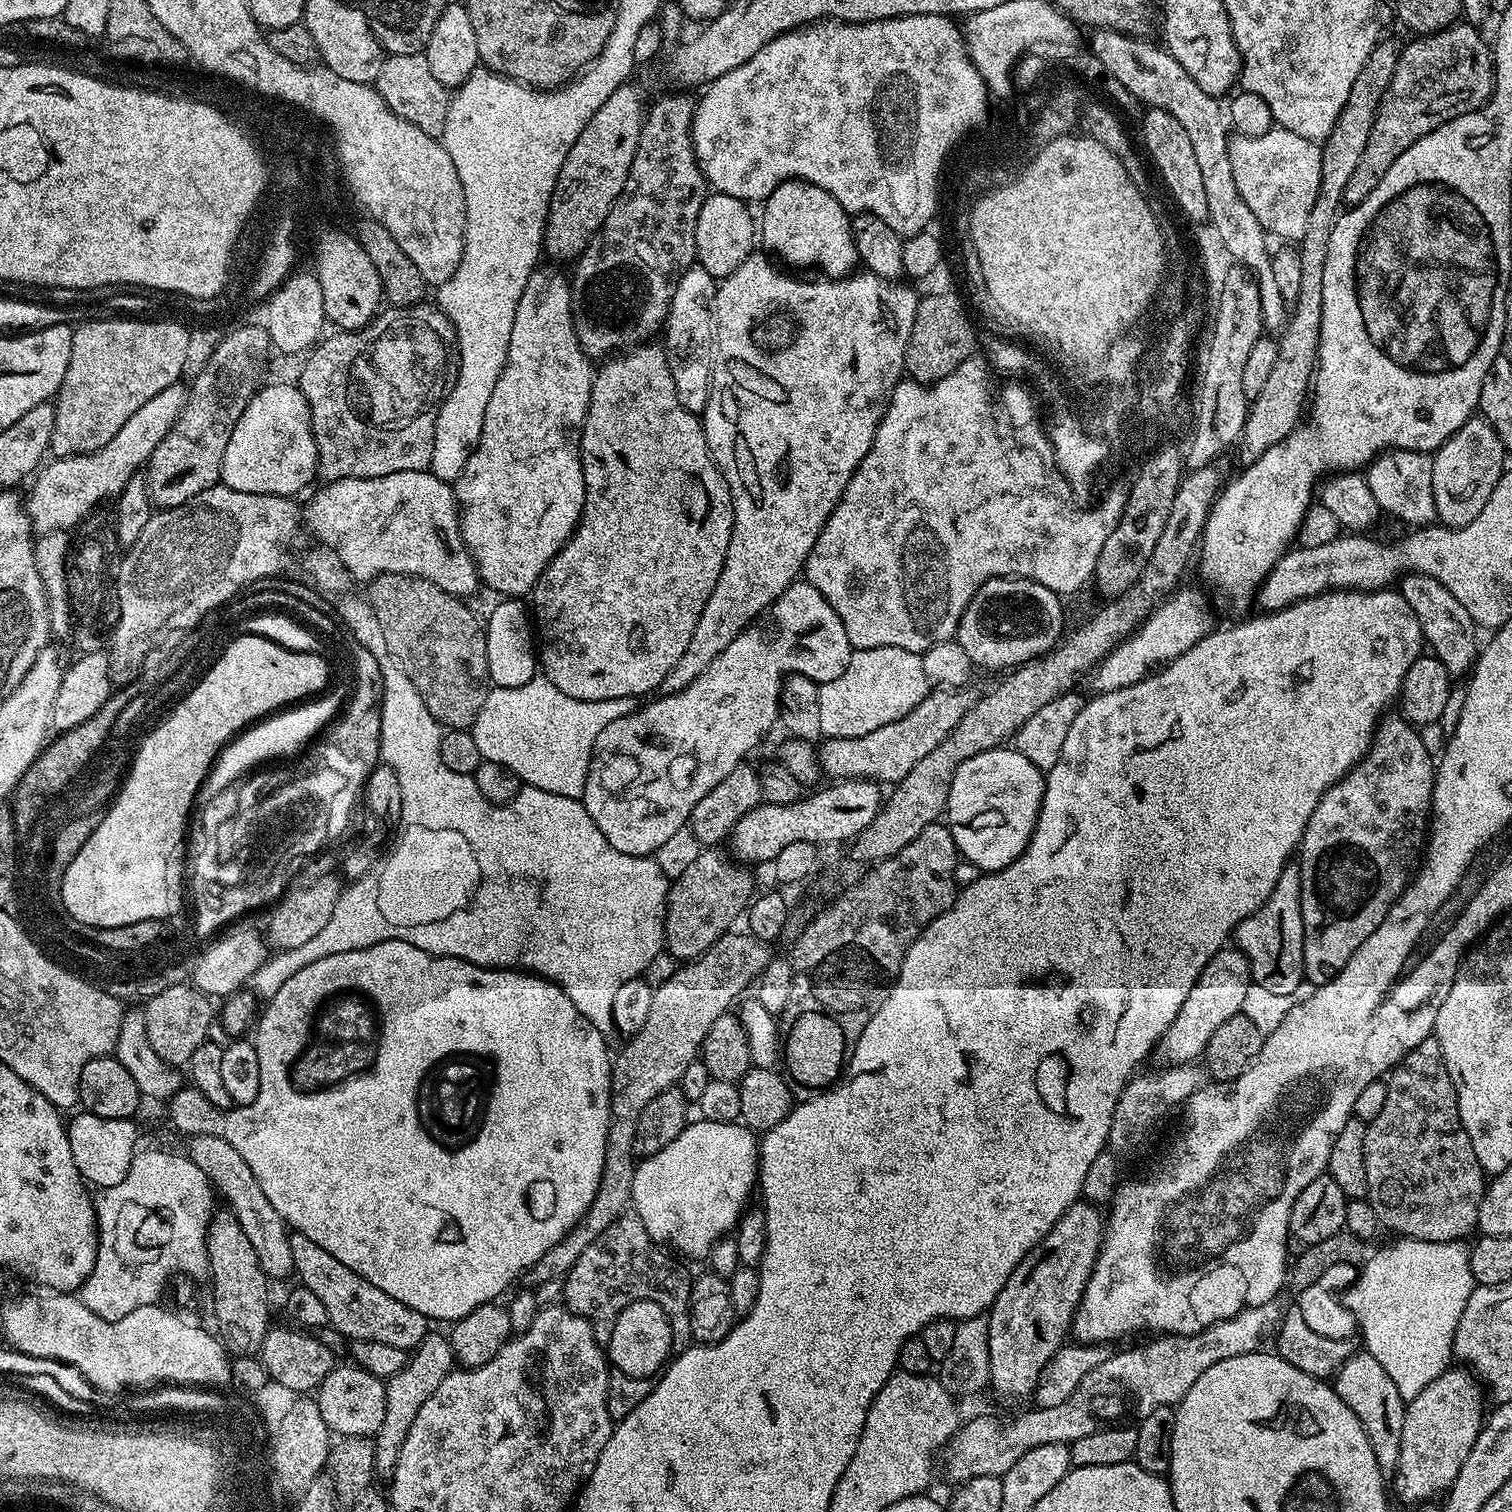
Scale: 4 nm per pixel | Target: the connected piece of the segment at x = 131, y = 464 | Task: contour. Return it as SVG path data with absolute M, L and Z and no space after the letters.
M177 382L166 386L166 390L162 390L162 394L154 394L154 398L150 398L150 402L146 402L139 408L126 422L126 426L122 426L122 430L118 430L118 434L114 438L110 438L110 442L106 442L106 446L102 446L102 450L92 453L91 456L62 456L49 459L35 473L34 479L31 481L32 489L29 490L28 496L26 492L26 511L32 519L33 529L40 534L68 532L79 520L87 521L95 513L92 511L95 510L96 503L104 504L107 500L108 503L115 501L116 497L122 494L126 482L130 482L130 478L137 475L147 465L148 459L152 457L158 444L166 438L166 434L172 432L174 422L180 417L180 412L188 401L189 389L185 385L183 388L182 385L183 383Z

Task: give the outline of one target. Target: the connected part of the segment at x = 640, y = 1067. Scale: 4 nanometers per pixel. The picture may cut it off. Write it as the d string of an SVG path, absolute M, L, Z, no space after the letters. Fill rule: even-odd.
M747 930L736 931L725 932L723 936L716 939L714 946L710 946L710 950L702 953L697 960L681 963L677 967L680 968L677 972L670 973L660 985L657 983L653 987L650 1014L647 1015L646 1022L642 1023L642 1028L638 1029L636 1034L627 1041L629 1044L617 1056L615 1053L614 1059L611 1061L612 1121L608 1123L606 1158L602 1178L598 1184L598 1194L594 1194L594 1202L590 1204L586 1214L579 1222L557 1244L550 1246L550 1250L538 1262L532 1264L528 1271L528 1278L531 1278L534 1283L540 1284L563 1279L573 1268L574 1262L578 1258L582 1258L586 1246L590 1246L590 1242L594 1242L594 1238L598 1238L598 1234L602 1234L602 1230L606 1230L606 1226L610 1226L629 1211L634 1190L634 1174L638 1163L637 1157L634 1155L634 1138L638 1118L642 1118L642 1110L646 1110L647 1104L654 1098L658 1098L658 1094L662 1094L662 1090L679 1085L682 1074L686 1074L686 1066L697 1063L706 1034L710 1034L710 1026L714 1026L714 1022L718 1022L720 1015L729 1011L733 1007L731 1004L735 1005L745 995L745 993L743 994L744 987L748 983L749 987L753 981L759 978L762 970L766 970L768 963L774 959L773 945L769 941L760 940Z

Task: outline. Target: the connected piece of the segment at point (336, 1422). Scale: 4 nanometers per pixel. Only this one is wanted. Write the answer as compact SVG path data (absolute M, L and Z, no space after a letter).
M355 1366L333 1368L330 1374L326 1374L326 1378L322 1378L320 1387L315 1389L314 1399L322 1410L322 1422L326 1422L329 1433L340 1438L375 1437L378 1426L382 1426L382 1418L386 1415L384 1380Z

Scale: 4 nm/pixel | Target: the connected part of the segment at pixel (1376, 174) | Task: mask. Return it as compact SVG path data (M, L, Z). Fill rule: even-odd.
M1455 22L1440 32L1428 35L1417 35L1409 44L1405 43L1400 50L1398 66L1394 66L1394 78L1390 78L1390 86L1386 86L1386 94L1378 106L1378 114L1374 118L1374 126L1370 126L1370 136L1366 138L1366 150L1362 150L1358 166L1346 178L1343 203L1355 206L1362 203L1366 194L1386 178L1386 170L1418 142L1426 134L1430 134L1438 126L1450 122L1467 112L1474 112L1488 103L1494 92L1494 52L1480 38L1480 30L1475 24Z

